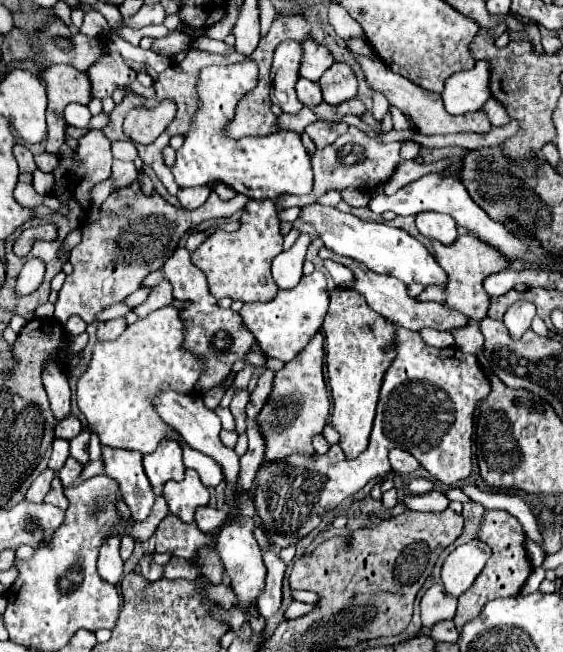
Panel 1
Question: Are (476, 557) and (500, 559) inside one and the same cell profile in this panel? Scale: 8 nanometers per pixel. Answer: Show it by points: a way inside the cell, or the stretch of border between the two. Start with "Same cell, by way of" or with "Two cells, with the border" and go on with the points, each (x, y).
Two cells, with the border (458, 598), (463, 592), (472, 588), (473, 582), (475, 582), (477, 576), (480, 576), (481, 570), (483, 570), (492, 554), (491, 548), (477, 539)

